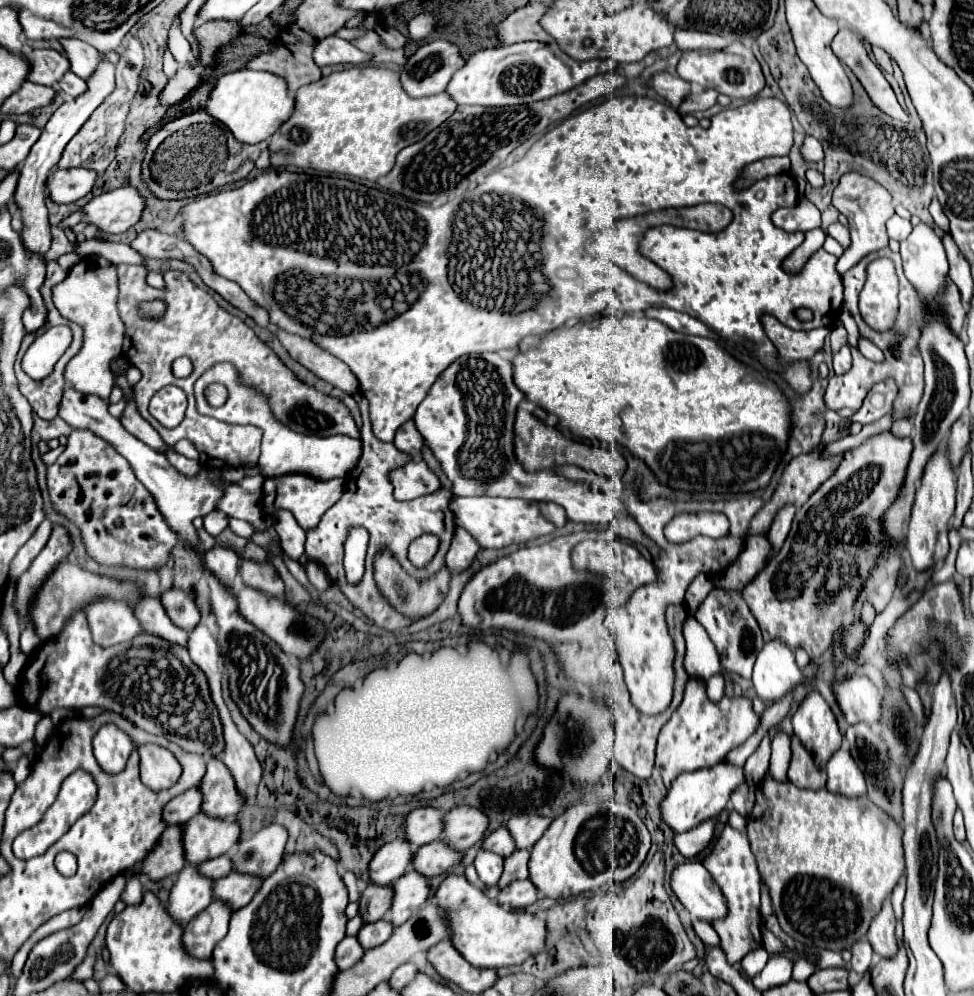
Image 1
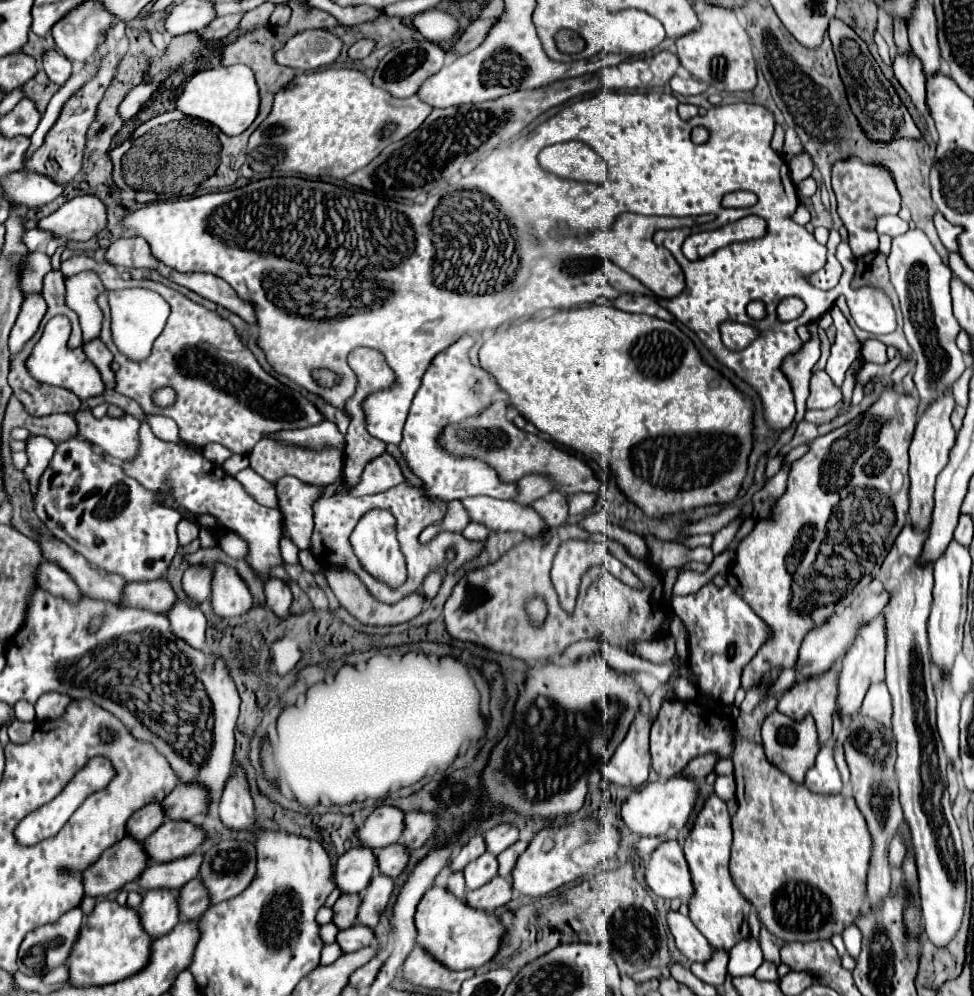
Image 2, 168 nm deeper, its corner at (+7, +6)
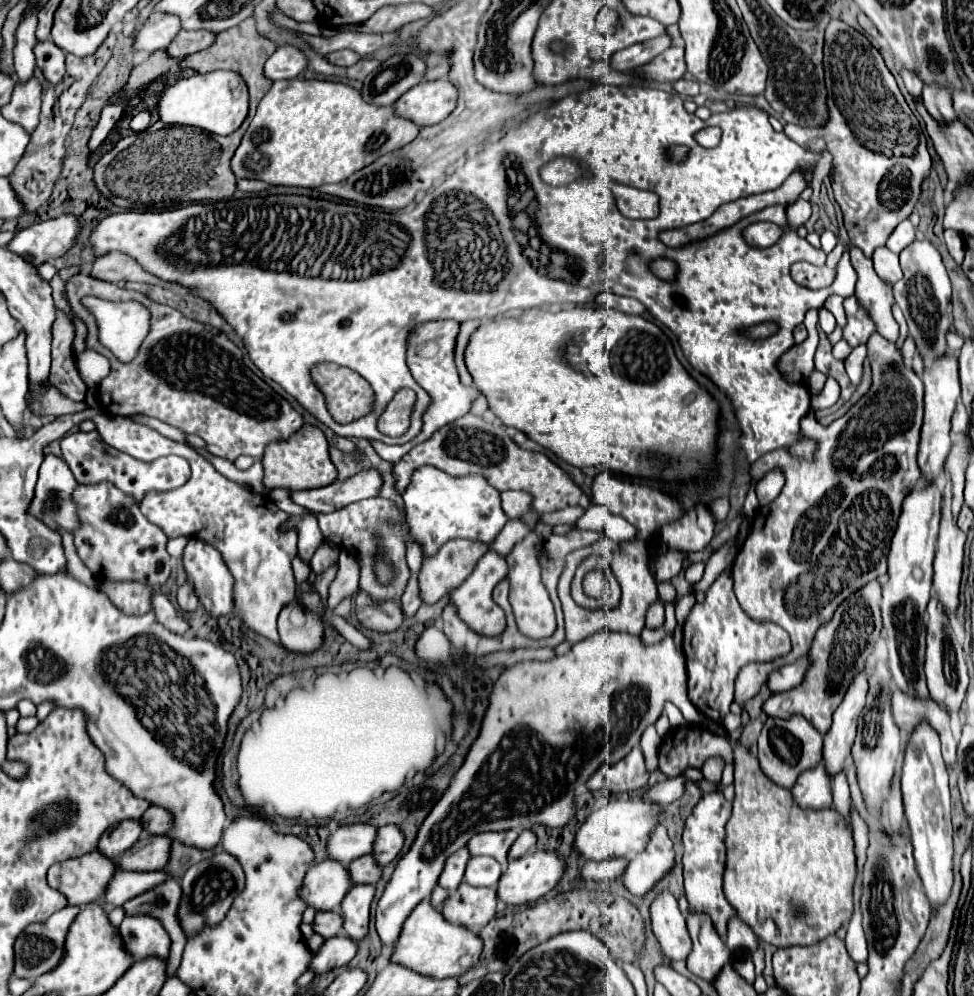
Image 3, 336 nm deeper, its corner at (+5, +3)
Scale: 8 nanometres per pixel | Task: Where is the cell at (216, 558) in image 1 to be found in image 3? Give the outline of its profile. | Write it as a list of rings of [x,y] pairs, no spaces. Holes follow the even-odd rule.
[[[191,585],[179,587],[179,591],[177,591],[177,603],[179,603],[179,609],[183,613],[191,613],[191,611],[197,609],[197,599],[195,599],[195,593],[191,591]]]

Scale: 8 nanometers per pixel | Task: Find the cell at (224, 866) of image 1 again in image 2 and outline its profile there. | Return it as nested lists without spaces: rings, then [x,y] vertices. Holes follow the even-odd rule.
[[[195,852],[191,856],[185,856],[173,862],[151,862],[149,868],[141,874],[139,882],[145,890],[153,890],[153,888],[179,890],[189,880],[199,876],[201,862],[203,862],[201,852]]]

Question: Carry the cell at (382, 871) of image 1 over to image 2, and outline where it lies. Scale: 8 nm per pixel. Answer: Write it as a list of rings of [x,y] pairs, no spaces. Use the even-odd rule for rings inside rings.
[[[351,848],[335,864],[335,884],[341,892],[361,894],[371,884],[373,872],[377,870],[377,854],[373,848]]]

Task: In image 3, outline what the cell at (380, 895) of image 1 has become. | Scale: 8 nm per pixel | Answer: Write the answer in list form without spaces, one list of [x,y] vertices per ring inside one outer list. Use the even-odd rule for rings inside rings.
[[[319,911],[315,913],[315,919],[313,919],[313,931],[321,937],[335,937],[339,935],[341,931],[341,919],[339,919],[339,913],[335,911]]]

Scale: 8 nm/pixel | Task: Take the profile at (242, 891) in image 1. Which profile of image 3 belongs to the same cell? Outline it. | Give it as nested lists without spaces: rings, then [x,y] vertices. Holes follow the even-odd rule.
[[[167,879],[161,885],[145,891],[123,903],[125,915],[149,915],[161,921],[171,937],[171,955],[167,959],[167,977],[175,977],[181,961],[183,947],[187,943],[183,931],[179,929],[179,919],[175,919],[175,909],[179,907],[181,887],[175,879]]]

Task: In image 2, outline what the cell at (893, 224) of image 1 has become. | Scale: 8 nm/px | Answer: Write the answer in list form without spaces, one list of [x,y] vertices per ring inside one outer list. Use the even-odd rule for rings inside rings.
[[[889,214],[889,216],[881,216],[877,220],[877,232],[879,234],[889,234],[893,238],[893,236],[899,236],[899,234],[903,234],[907,230],[909,230],[909,224],[905,220],[901,220],[899,216]]]

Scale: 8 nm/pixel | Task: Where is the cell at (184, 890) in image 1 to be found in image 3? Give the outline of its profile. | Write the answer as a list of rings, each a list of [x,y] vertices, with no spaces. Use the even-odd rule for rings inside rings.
[[[149,915],[125,917],[117,931],[121,935],[125,951],[131,953],[133,961],[141,961],[145,957],[167,959],[171,939],[157,919],[151,919]]]

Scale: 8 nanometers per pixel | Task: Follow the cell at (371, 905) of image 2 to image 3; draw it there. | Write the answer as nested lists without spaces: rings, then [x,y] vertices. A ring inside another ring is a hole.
[[[353,885],[339,905],[343,931],[349,939],[359,941],[369,931],[369,907],[375,895],[373,885]]]

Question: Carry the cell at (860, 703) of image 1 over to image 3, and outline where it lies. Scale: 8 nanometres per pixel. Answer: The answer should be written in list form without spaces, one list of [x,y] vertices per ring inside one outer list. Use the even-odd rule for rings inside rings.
[[[895,689],[893,715],[895,715],[895,723],[899,723],[901,731],[907,735],[913,733],[919,723],[927,721],[937,731],[937,735],[941,739],[945,763],[955,761],[957,741],[951,733],[951,715],[933,697],[917,697],[915,699],[913,695],[907,695],[907,693]]]

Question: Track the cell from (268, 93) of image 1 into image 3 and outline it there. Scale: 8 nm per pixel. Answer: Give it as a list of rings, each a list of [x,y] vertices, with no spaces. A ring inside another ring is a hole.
[[[211,71],[195,73],[191,77],[179,79],[175,85],[165,87],[157,103],[159,121],[169,125],[191,125],[215,135],[229,135],[239,129],[249,111],[249,91],[241,75],[231,71]]]

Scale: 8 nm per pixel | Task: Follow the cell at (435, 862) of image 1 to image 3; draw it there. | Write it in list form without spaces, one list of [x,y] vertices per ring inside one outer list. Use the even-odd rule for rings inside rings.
[[[363,855],[349,865],[349,877],[351,877],[353,885],[357,885],[357,883],[375,885],[381,877],[381,869],[375,867],[375,861],[371,859],[371,855]]]

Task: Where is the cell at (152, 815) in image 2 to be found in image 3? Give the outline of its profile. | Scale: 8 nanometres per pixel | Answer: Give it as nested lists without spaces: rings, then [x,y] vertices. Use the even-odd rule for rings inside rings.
[[[123,821],[119,825],[115,825],[111,831],[105,831],[97,843],[97,851],[101,855],[105,855],[107,859],[117,859],[117,855],[121,855],[123,851],[127,851],[129,847],[133,847],[133,843],[139,839],[141,835],[141,827],[139,821]]]

